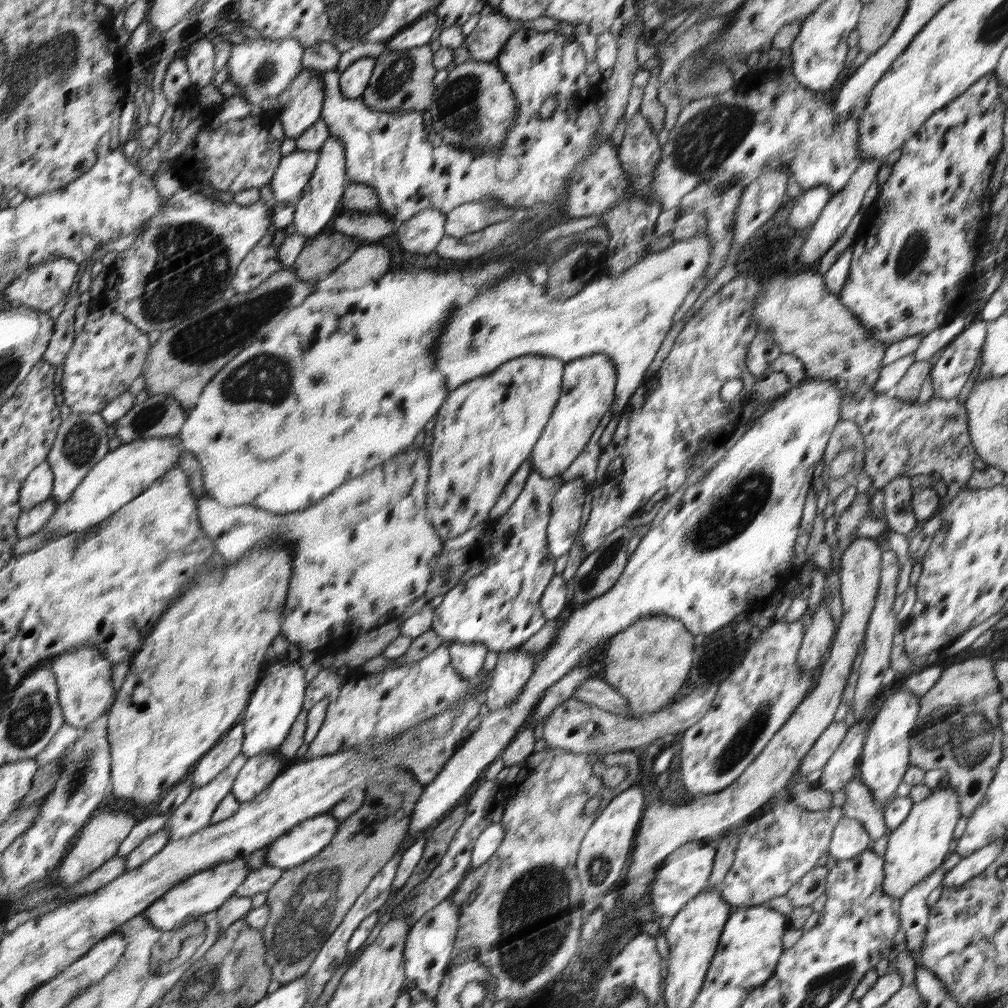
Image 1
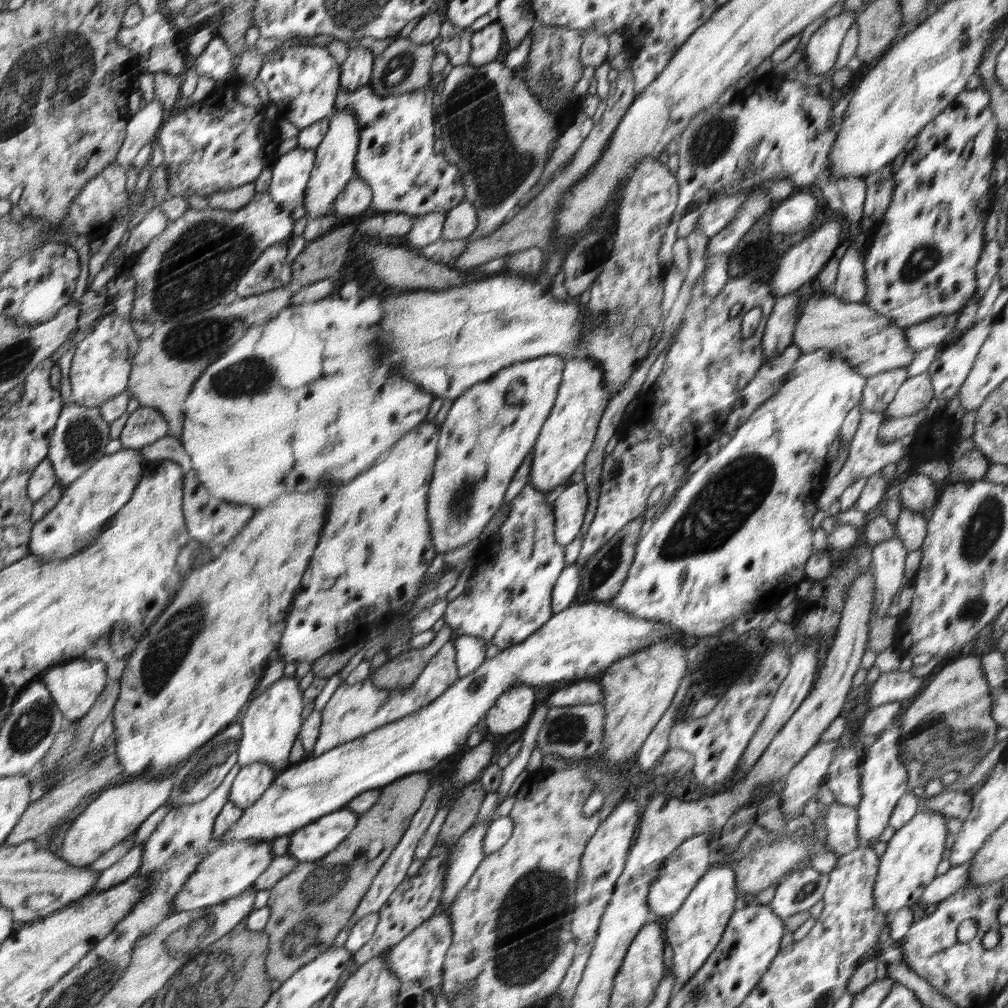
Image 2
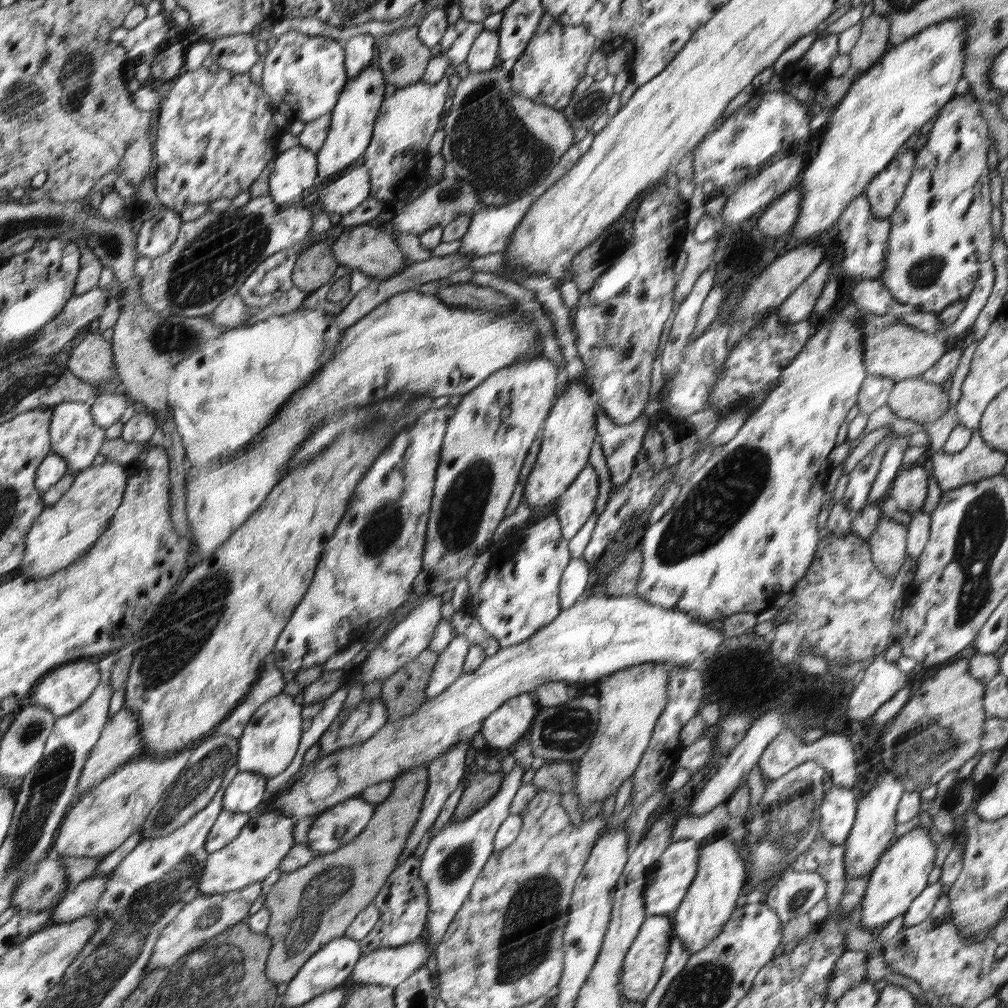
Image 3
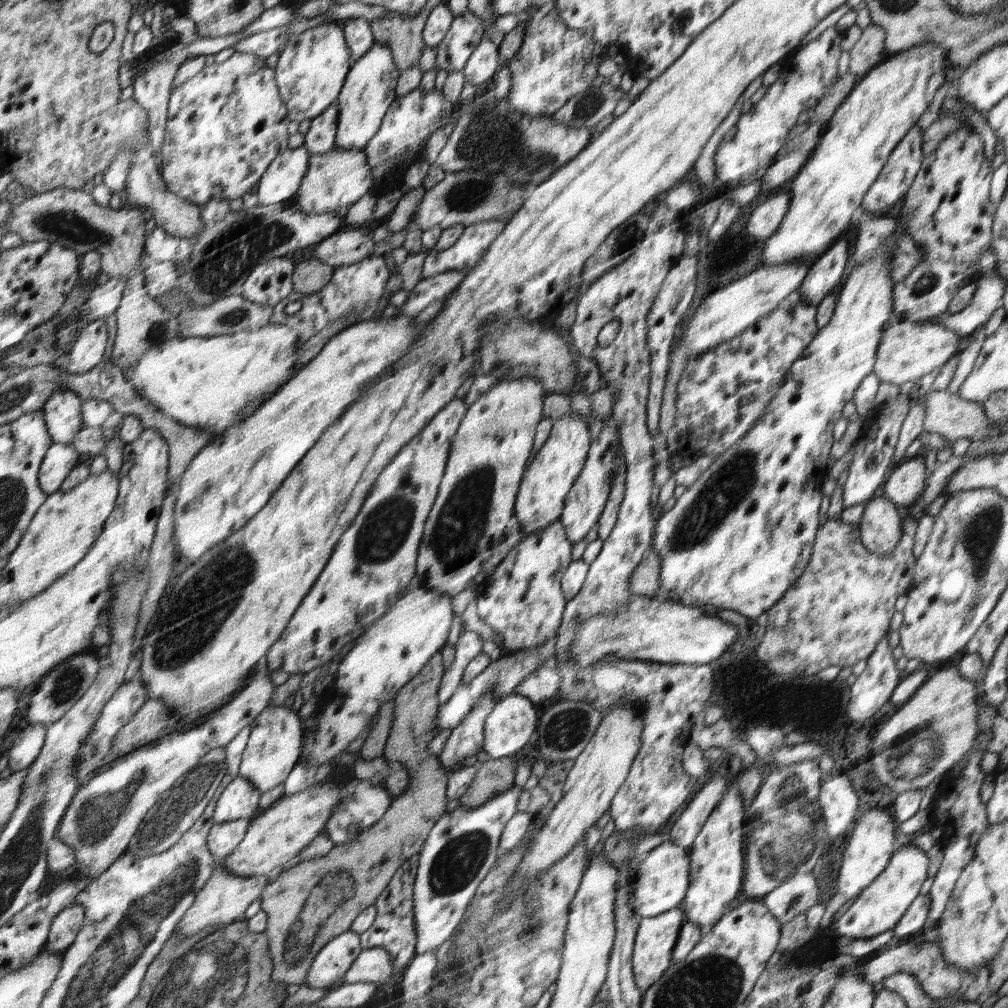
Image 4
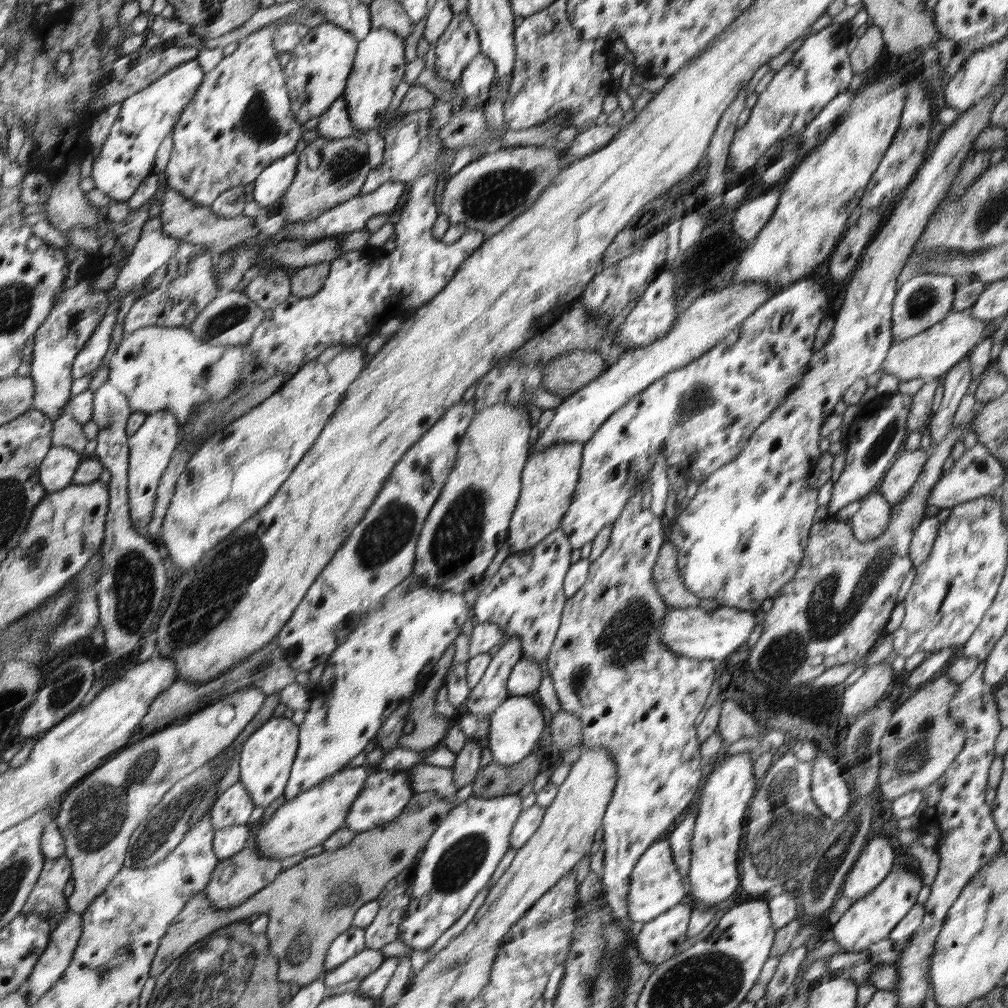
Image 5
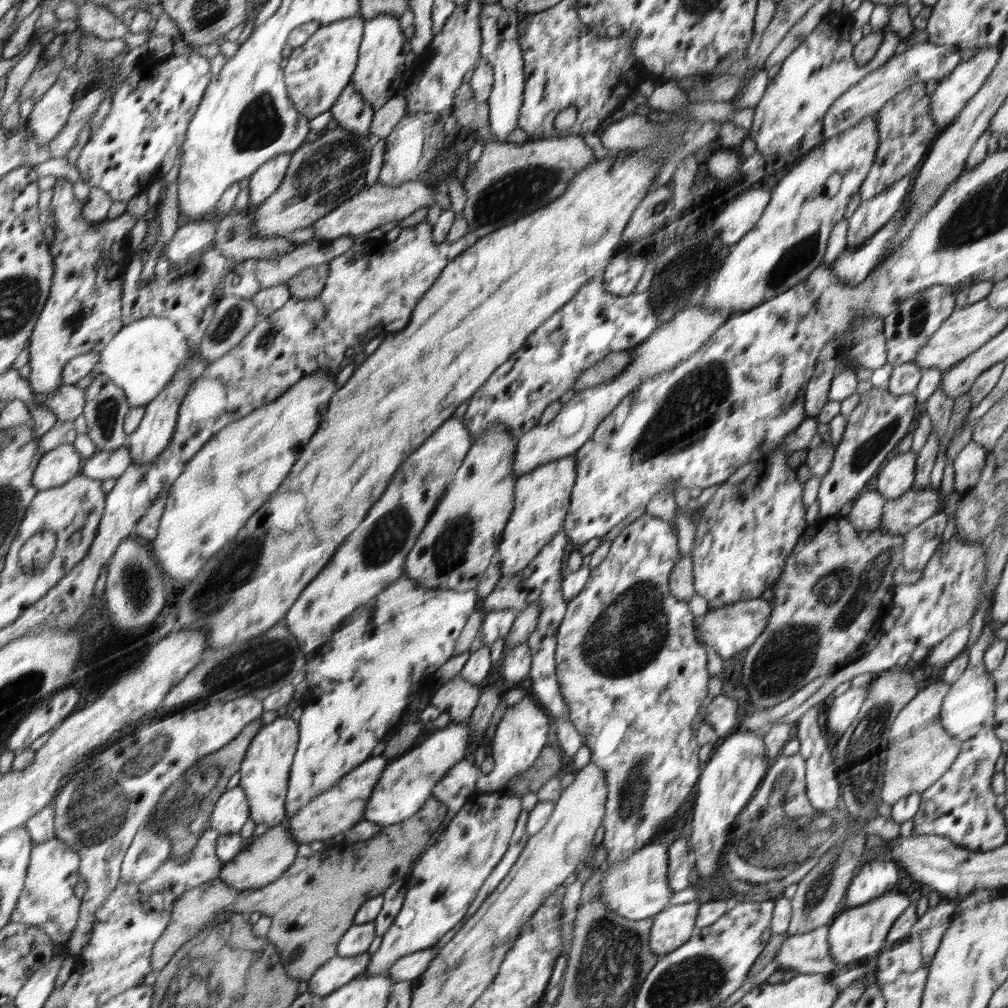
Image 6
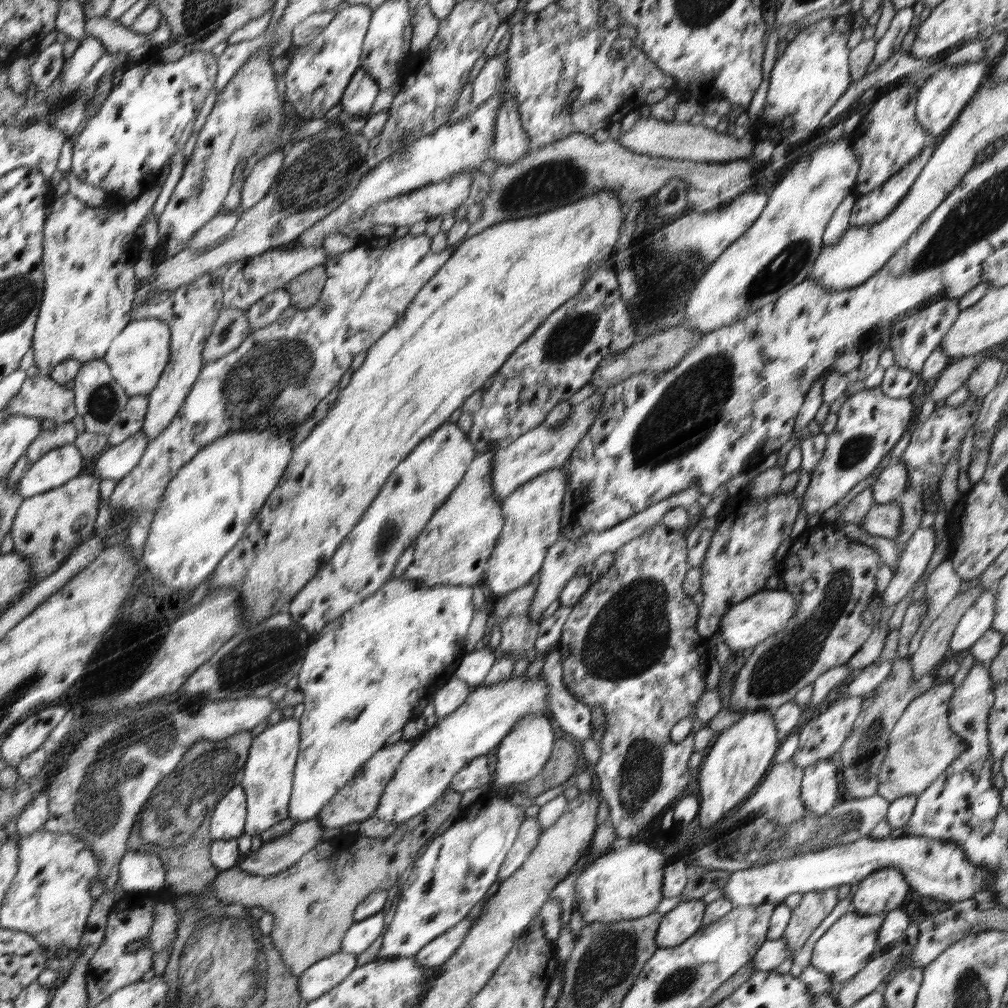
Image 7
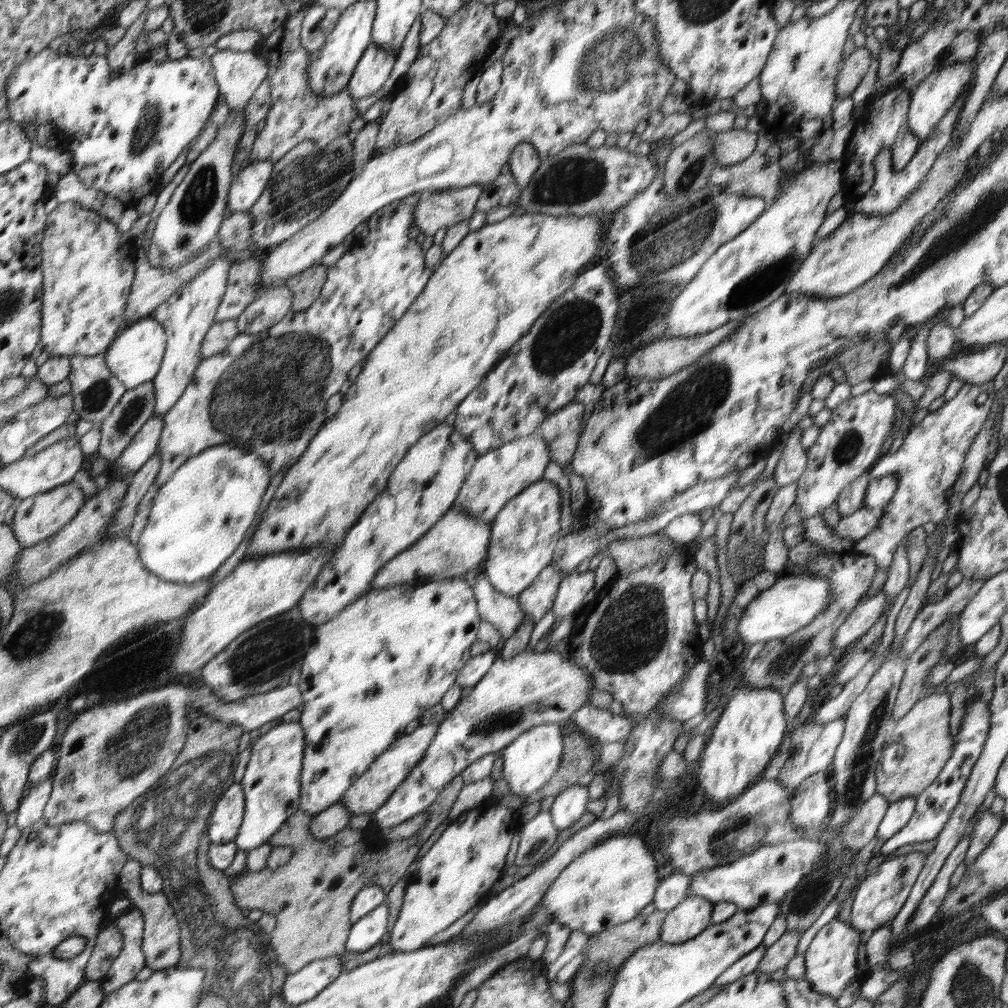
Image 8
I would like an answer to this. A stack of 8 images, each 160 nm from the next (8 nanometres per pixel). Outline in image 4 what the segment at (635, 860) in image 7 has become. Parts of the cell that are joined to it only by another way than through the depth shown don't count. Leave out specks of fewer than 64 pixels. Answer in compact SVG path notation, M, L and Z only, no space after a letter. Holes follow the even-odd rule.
M665 840L660 847L648 853L646 859L640 862L634 881L632 906L636 915L650 918L676 908L682 902L689 885L690 859L682 846L676 846L670 840Z

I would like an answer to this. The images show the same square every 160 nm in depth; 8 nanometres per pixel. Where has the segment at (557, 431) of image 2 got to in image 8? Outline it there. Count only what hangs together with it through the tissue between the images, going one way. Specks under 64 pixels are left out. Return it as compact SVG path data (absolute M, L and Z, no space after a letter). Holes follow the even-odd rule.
M544 478L532 483L526 490L516 495L496 515L492 524L496 526L496 544L492 544L492 552L488 552L488 564L485 564L484 573L488 577L494 590L508 596L518 596L527 591L535 582L539 574L550 565L554 558L556 542L560 540L560 492L553 481Z

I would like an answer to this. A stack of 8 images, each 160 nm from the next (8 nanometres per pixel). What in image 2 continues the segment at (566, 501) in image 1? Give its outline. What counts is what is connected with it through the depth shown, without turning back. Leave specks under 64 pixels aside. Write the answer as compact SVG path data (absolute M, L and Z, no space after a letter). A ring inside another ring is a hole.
M580 476L570 482L552 506L555 515L555 540L560 546L566 546L580 532L588 508L588 494L583 478Z

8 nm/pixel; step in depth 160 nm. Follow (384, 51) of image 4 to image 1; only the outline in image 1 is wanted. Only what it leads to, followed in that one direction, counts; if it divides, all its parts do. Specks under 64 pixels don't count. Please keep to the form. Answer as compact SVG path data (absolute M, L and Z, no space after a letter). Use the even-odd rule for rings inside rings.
M331 136L319 150L319 162L316 172L306 188L303 199L296 204L293 224L298 234L303 234L310 242L334 216L338 204L344 192L344 184L347 184L346 148L335 136Z

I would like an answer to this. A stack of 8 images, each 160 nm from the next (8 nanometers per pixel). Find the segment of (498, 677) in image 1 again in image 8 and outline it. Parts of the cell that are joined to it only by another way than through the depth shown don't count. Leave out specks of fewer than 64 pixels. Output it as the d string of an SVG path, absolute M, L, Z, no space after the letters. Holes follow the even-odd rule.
M548 723L529 728L500 754L503 760L502 774L514 795L525 798L538 792L559 768L562 762L564 745L558 723Z

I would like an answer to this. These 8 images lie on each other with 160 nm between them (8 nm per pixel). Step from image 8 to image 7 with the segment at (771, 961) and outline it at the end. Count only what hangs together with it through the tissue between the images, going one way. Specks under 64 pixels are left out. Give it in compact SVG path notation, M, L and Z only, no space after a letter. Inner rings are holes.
M838 887L822 891L811 890L805 893L804 897L800 899L799 905L791 910L791 920L782 936L786 940L787 949L790 949L793 953L798 952L820 923L834 910L838 901Z

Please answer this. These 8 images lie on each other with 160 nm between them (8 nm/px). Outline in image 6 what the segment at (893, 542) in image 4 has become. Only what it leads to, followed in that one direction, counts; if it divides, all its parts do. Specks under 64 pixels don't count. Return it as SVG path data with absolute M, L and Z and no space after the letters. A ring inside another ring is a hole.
M864 490L854 499L852 510L846 517L858 531L876 530L881 526L881 516L887 501L876 490Z

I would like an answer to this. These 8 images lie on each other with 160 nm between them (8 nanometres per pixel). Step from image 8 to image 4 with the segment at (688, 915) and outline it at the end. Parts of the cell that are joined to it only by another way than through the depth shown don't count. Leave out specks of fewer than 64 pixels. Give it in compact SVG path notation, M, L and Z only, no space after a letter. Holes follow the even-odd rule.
M679 906L662 914L641 920L631 958L635 985L641 991L644 992L647 988L650 988L666 972L671 964L673 948L684 923L684 913Z

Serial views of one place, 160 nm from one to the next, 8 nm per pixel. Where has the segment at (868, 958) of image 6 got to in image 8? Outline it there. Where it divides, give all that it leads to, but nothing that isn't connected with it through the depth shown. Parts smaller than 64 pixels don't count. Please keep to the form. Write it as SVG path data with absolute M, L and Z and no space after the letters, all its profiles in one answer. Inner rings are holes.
M838 919L830 920L814 936L814 940L803 954L805 956L805 979L811 984L812 989L837 999L852 980L860 977L856 965L860 937L862 933L852 928L848 921L842 922Z

